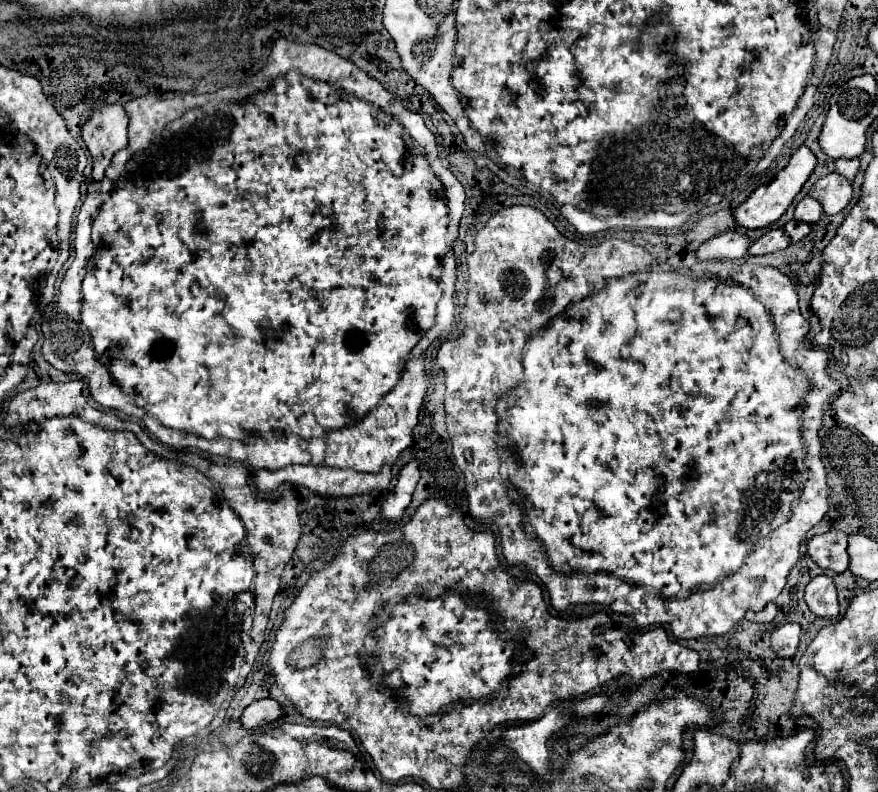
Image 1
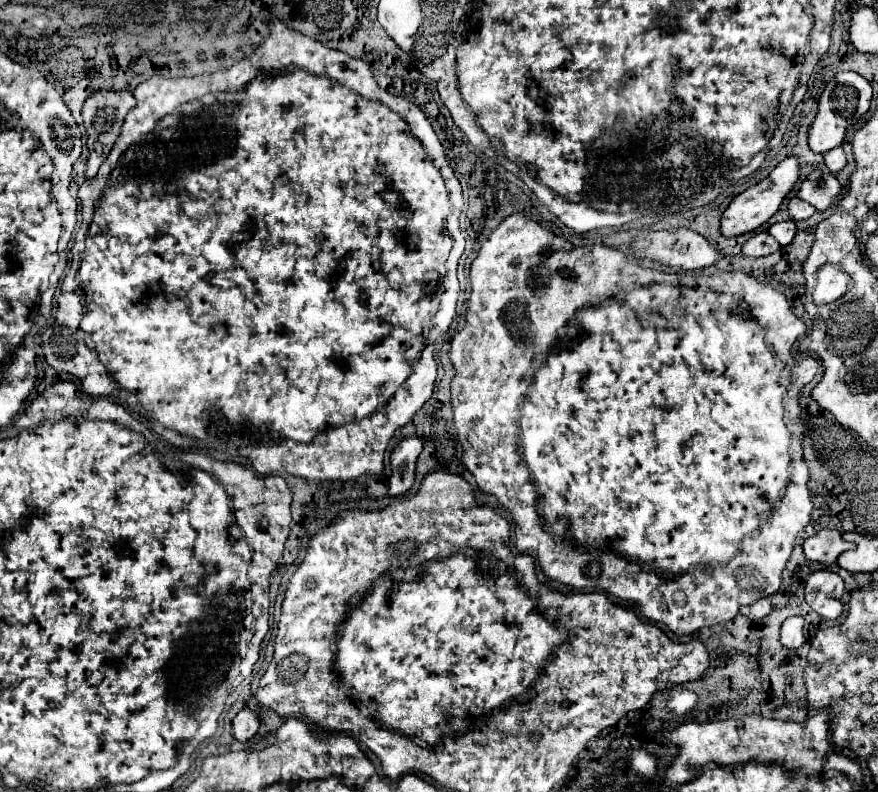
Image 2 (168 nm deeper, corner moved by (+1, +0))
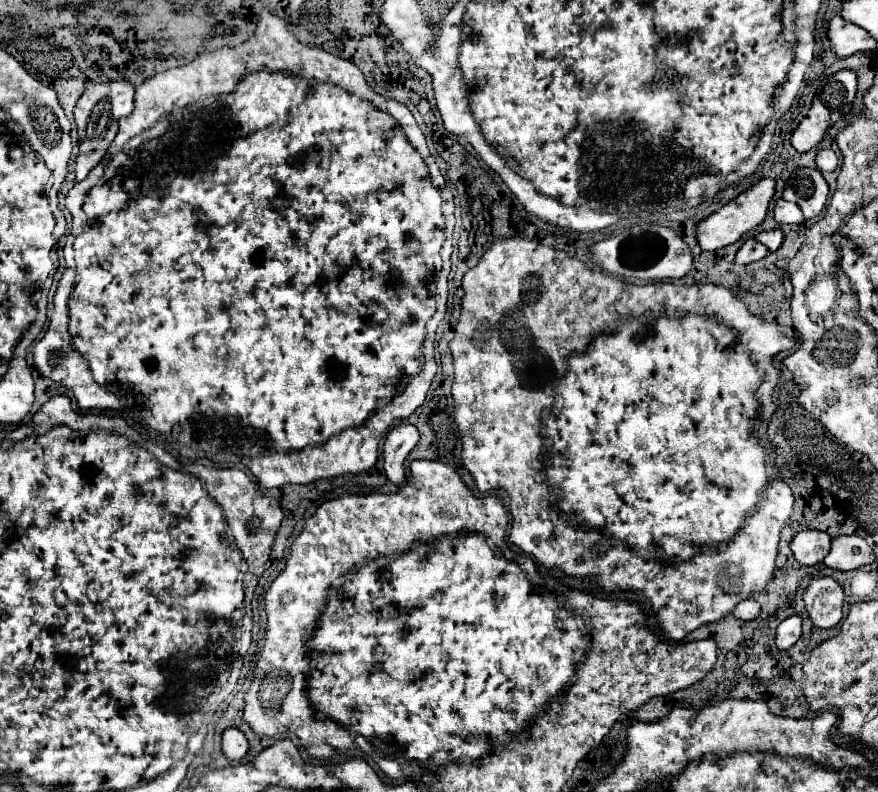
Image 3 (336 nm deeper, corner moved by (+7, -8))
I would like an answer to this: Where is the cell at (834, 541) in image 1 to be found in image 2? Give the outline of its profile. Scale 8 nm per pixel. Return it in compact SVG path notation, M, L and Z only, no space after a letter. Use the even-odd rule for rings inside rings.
M829 528L819 530L803 542L803 552L811 562L833 564L843 550L847 550L847 542L843 542L841 532Z

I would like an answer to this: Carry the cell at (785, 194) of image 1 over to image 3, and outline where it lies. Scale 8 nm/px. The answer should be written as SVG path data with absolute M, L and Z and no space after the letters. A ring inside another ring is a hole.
M763 178L755 186L751 186L749 190L741 192L735 200L725 204L721 210L713 212L703 222L699 222L699 226L697 226L697 242L699 242L701 250L725 248L725 246L733 244L735 240L739 240L745 232L757 228L767 216L767 208L769 208L769 202L771 202L773 194L775 194L775 180L773 178Z

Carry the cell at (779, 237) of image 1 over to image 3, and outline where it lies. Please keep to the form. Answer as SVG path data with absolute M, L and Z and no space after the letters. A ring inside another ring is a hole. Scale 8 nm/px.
M749 238L737 252L735 256L735 262L737 264L751 264L751 262L757 262L761 258L765 258L769 254L769 250L765 246L761 246L755 238Z

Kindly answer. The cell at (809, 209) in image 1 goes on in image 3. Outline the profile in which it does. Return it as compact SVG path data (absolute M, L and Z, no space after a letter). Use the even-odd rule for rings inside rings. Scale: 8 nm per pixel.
M779 200L775 204L775 220L779 224L801 224L805 218L803 218L803 212L801 212L801 208L797 204Z

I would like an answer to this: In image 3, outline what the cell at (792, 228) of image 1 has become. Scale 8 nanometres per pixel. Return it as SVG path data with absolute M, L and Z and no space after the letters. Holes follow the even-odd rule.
M775 228L775 230L769 230L769 232L761 232L761 234L757 234L755 236L761 244L765 244L771 252L775 252L779 246L781 246L781 242L783 242L783 232L779 230L779 228Z

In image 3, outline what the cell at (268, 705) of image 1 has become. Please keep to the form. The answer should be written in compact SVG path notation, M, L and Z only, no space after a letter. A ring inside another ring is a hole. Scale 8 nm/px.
M227 728L223 732L223 742L221 742L221 750L227 758L231 760L241 760L247 750L249 750L249 742L245 738L245 734L239 728Z

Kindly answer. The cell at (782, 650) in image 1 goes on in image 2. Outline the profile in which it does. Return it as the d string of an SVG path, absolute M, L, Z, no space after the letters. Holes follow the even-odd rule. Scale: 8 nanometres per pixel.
M791 616L781 626L781 644L785 648L799 648L805 642L803 616Z

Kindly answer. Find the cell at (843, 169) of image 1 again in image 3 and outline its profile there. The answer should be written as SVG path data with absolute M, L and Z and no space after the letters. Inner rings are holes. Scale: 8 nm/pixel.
M831 148L819 150L815 162L817 162L817 168L819 168L821 172L833 172L833 170L837 168L837 156L835 156L835 152L833 152Z

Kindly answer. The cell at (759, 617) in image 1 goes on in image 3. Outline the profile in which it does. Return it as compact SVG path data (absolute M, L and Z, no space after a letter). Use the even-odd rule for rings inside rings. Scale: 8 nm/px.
M749 598L749 600L739 602L739 604L735 606L733 616L735 616L735 618L739 618L739 620L755 620L755 618L759 616L759 612L761 612L759 602L757 602L757 600L753 600L753 598Z

